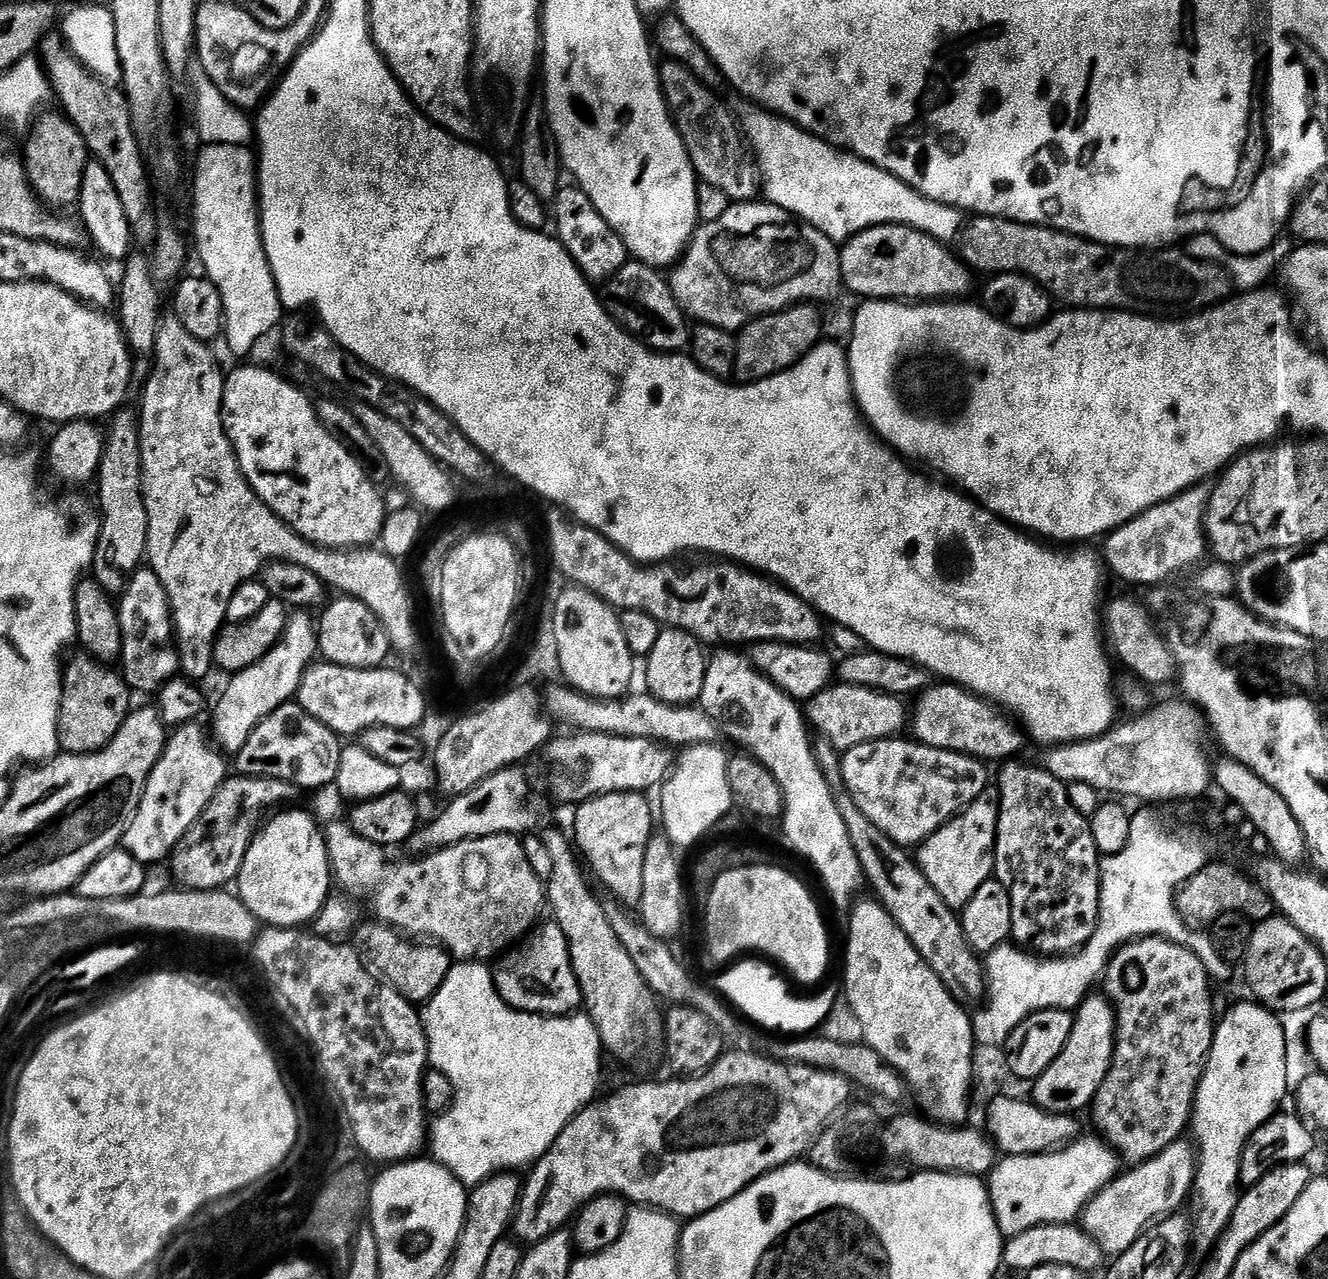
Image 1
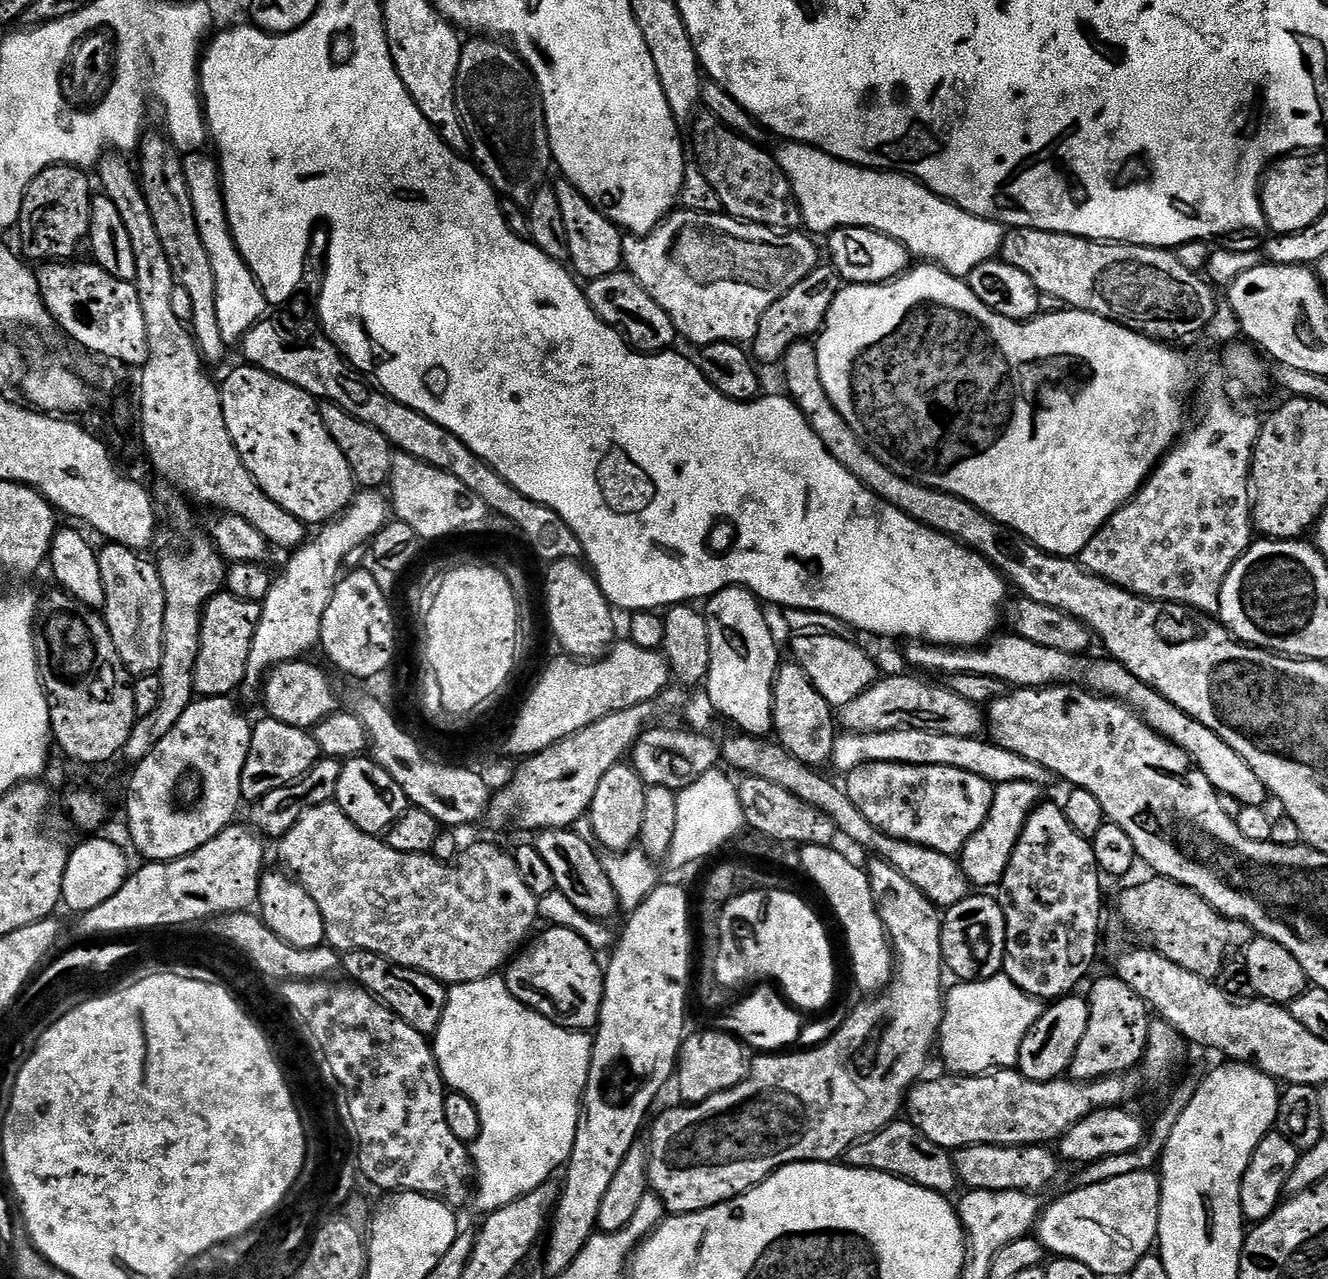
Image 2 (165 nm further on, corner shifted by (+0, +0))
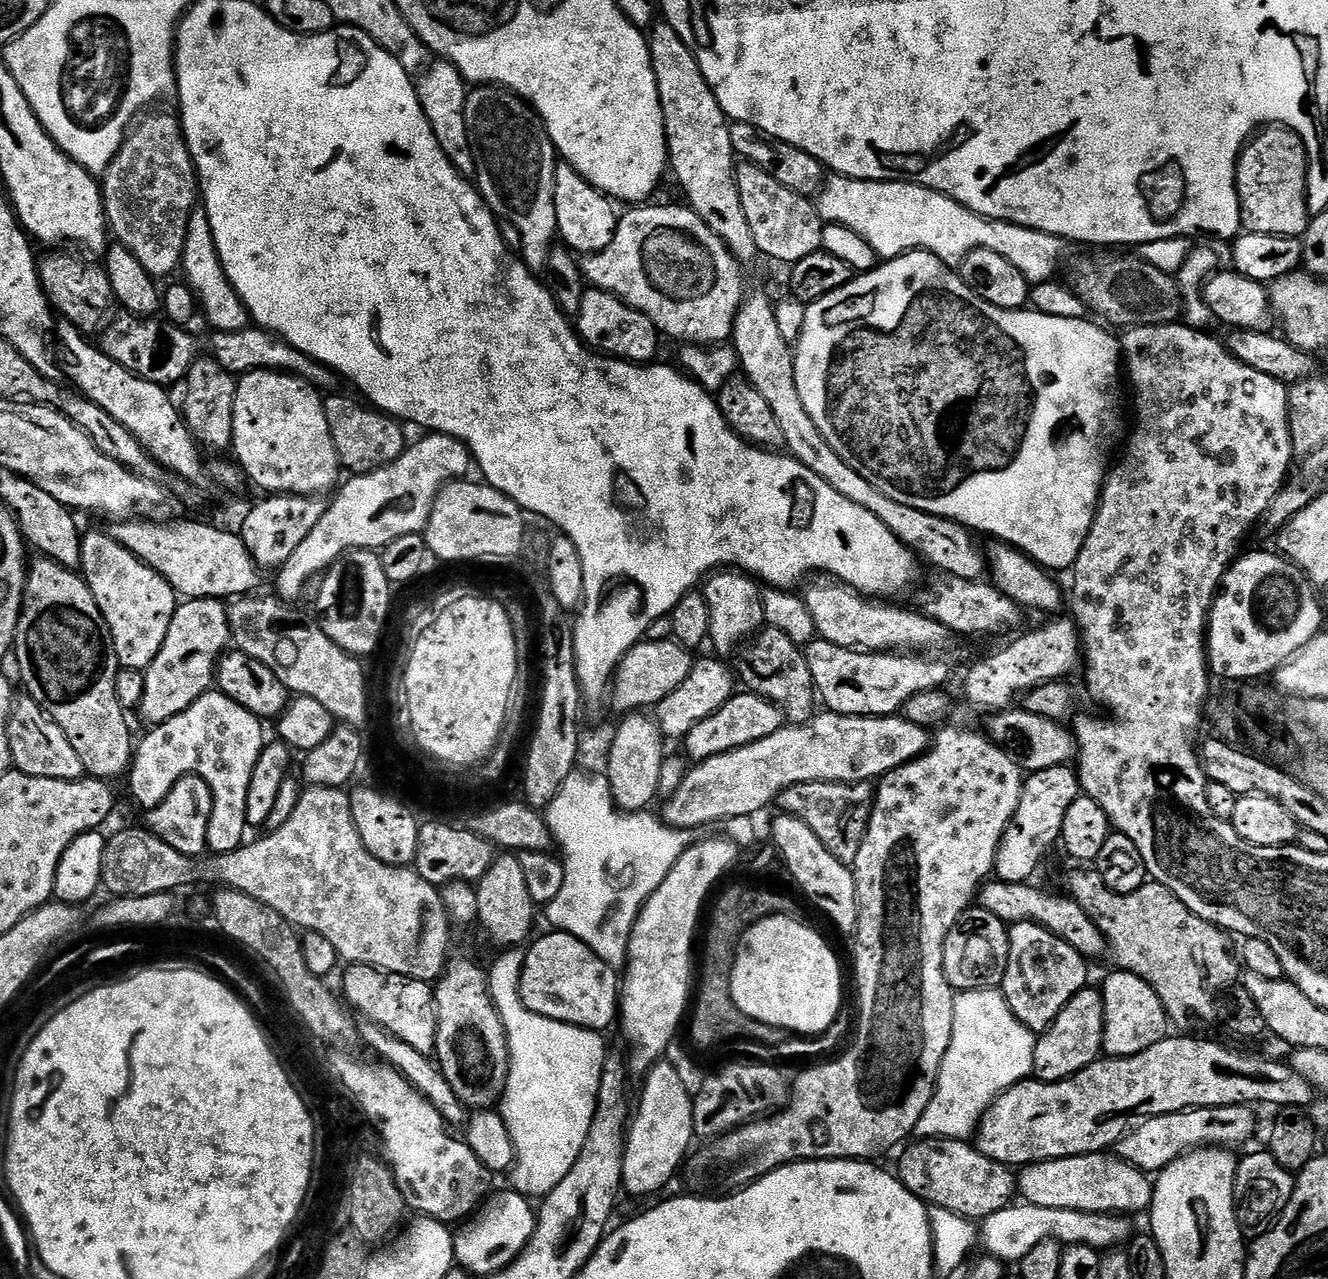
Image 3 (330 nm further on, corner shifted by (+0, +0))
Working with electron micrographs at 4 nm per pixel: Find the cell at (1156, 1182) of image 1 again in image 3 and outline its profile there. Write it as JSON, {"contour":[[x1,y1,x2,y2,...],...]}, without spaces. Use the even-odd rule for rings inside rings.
{"contour":[[1023,1202,998,1210,982,1220,982,1248,985,1253,1005,1262,1018,1262,1043,1240,1056,1240,1065,1246,1085,1244,1097,1250,1112,1250,1129,1243,1133,1221,1123,1216,1103,1216,1078,1210,1050,1210]]}

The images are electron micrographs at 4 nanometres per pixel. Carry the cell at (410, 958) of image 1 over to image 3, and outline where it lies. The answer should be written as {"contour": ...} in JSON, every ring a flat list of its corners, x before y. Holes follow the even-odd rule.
{"contour":[[348,964,345,969,342,996,349,1009,357,1013,360,1011,359,1015,363,1019,382,1025,386,1031,402,1038,402,1042,406,1042,414,1050,427,1056,435,1053,438,1010,436,994,429,981,384,972,365,964]]}

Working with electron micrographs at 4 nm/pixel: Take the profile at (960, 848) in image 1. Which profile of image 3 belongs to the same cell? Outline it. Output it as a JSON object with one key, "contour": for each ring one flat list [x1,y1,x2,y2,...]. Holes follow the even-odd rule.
{"contour":[[1071,767,1031,773,1024,781,1018,810,1014,810,1014,818,1002,834,1002,842,996,855,995,879,1015,884,1029,883,1033,879,1032,875,1039,870,1044,855,1055,844,1057,847,1066,810,1070,810,1072,803,1081,795,1079,775]]}

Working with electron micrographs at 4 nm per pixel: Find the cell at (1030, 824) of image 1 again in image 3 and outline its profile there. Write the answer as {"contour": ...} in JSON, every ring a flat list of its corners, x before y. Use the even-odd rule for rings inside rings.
{"contour":[[1033,920,1018,922,1008,929,1008,961,1002,991,1018,1022,1039,1034,1052,1025,1058,1014,1062,1014,1066,1002,1089,983,1088,968,1089,961,1050,930,1038,926]]}

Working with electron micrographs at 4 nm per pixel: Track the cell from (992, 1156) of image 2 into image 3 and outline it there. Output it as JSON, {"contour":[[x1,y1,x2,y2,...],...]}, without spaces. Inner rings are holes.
{"contour":[[1111,1151,1043,1160,1023,1165,1018,1172,1018,1192,1023,1203,1050,1210,1078,1210,1103,1216,1132,1218,1135,1212,1147,1213,1152,1207,1153,1187,1149,1173]]}

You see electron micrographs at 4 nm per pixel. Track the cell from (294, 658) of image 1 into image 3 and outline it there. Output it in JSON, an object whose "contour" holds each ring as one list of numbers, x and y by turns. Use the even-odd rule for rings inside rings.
{"contour":[[424,434,417,444,409,443,403,454,390,466,386,466,382,470,374,470,370,474,352,476,348,478,348,481,345,479,339,485,335,495,331,497,326,514,322,514,318,526,314,526,314,530,310,530,310,534,302,542,302,546,298,546,298,550,294,550,294,554,290,554,290,558,279,568,277,576,280,577,276,580,276,588,281,592,279,595,285,601,294,598,296,600,311,575,327,572,329,566,346,552,358,548,383,550,390,542,394,542,394,538,402,538,406,534,415,532,423,533,424,527,428,524,432,503,436,500,436,495,440,493,441,488,445,484,451,484,453,480,467,477,469,475,468,467,471,469,473,464,474,461,468,448,460,440,454,439,453,436]]}

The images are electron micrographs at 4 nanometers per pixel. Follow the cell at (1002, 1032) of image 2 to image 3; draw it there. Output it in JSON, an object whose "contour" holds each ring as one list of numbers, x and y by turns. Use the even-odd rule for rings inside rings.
{"contour":[[983,988,956,992,955,998,950,1046,942,1058,930,1106,918,1118,915,1135,920,1138,967,1141,1000,1093,1033,1075,1037,1033,1018,1022,1003,991]]}

